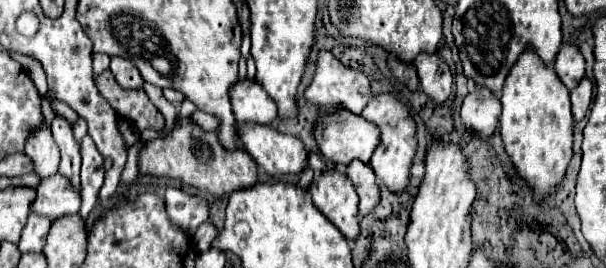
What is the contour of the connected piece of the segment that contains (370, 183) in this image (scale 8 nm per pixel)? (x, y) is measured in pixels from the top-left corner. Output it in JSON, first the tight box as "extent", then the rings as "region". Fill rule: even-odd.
{"extent":[343,159,379,215],"region":[[[357,159],[357,161],[349,163],[343,171],[351,179],[351,183],[361,199],[359,201],[359,215],[367,215],[379,203],[379,187],[377,187],[373,169],[367,163],[361,163]]]}

